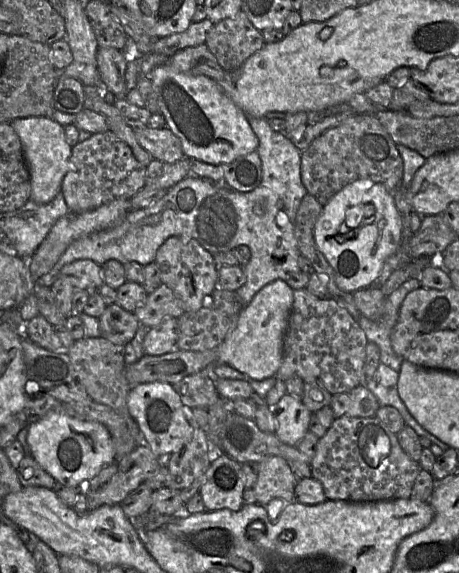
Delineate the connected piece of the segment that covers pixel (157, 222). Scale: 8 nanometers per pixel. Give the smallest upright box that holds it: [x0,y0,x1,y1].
[36,116,307,306]

